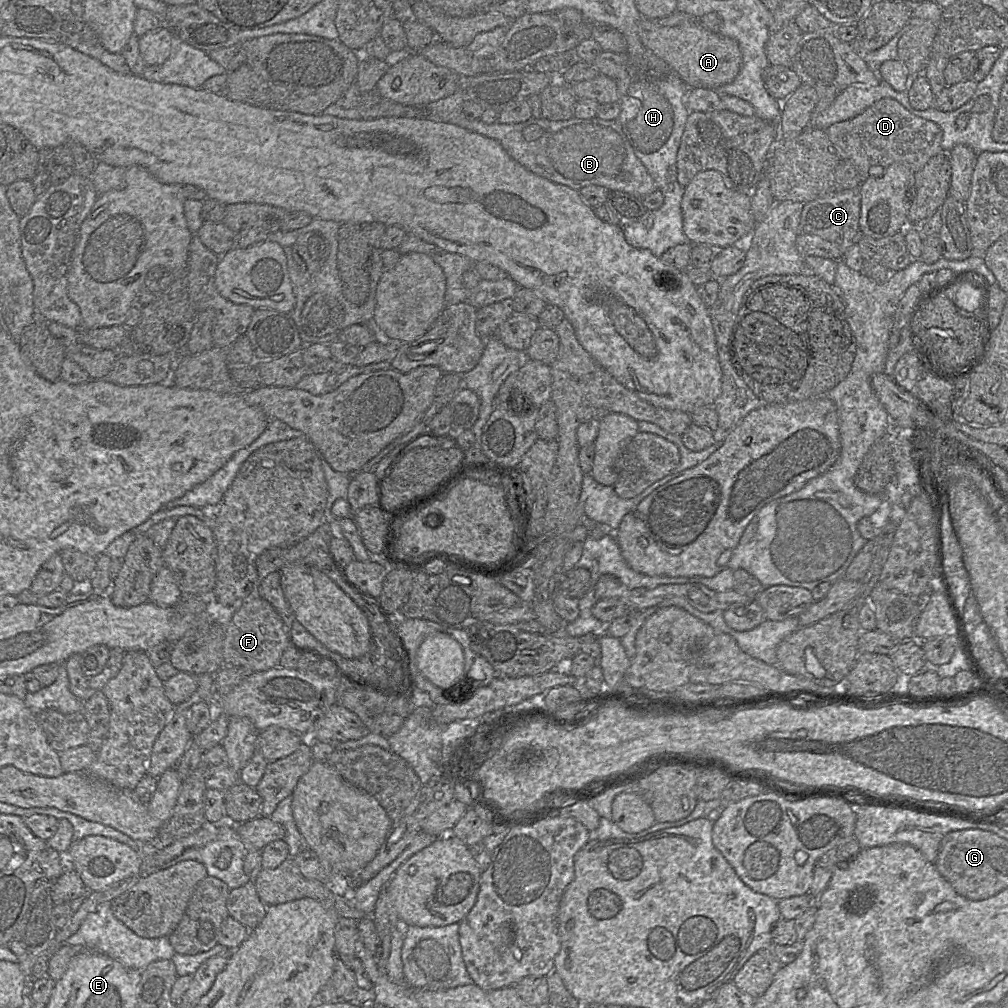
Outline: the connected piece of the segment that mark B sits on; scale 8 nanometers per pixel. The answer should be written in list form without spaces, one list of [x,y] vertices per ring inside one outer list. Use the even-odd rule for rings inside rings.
[[[462,79],[461,81],[461,86],[451,95],[440,99],[436,102],[430,103],[426,106],[423,106],[424,109],[424,116],[427,119],[433,120],[433,121],[438,121],[438,122],[444,122],[444,123],[450,123],[450,124],[454,124],[457,125],[459,127],[462,127],[464,129],[467,129],[469,131],[472,132],[476,132],[478,134],[484,135],[486,137],[489,138],[493,138],[497,141],[500,142],[500,144],[503,146],[503,148],[507,151],[507,153],[517,162],[519,162],[521,165],[523,165],[526,169],[528,169],[529,171],[544,177],[554,183],[557,184],[562,184],[565,186],[568,186],[574,190],[581,190],[583,187],[589,186],[589,185],[600,185],[603,186],[605,188],[607,188],[610,191],[622,191],[622,192],[627,192],[630,193],[636,197],[642,198],[643,196],[650,194],[654,191],[657,190],[656,185],[654,183],[653,178],[651,177],[651,175],[648,173],[646,167],[643,165],[643,163],[639,160],[639,158],[635,155],[633,148],[631,146],[631,144],[629,143],[627,137],[625,136],[621,125],[619,124],[618,120],[603,120],[598,118],[597,116],[590,118],[590,119],[580,119],[580,118],[576,118],[576,117],[572,117],[569,120],[562,120],[562,121],[553,121],[553,120],[548,120],[545,118],[530,118],[529,120],[525,121],[525,122],[520,122],[517,124],[500,124],[498,122],[494,123],[494,124],[486,124],[483,123],[480,119],[479,120],[468,120],[464,114],[463,114],[463,110],[462,110],[462,105],[464,100],[466,99],[465,94],[463,92],[463,82],[465,79]]]

